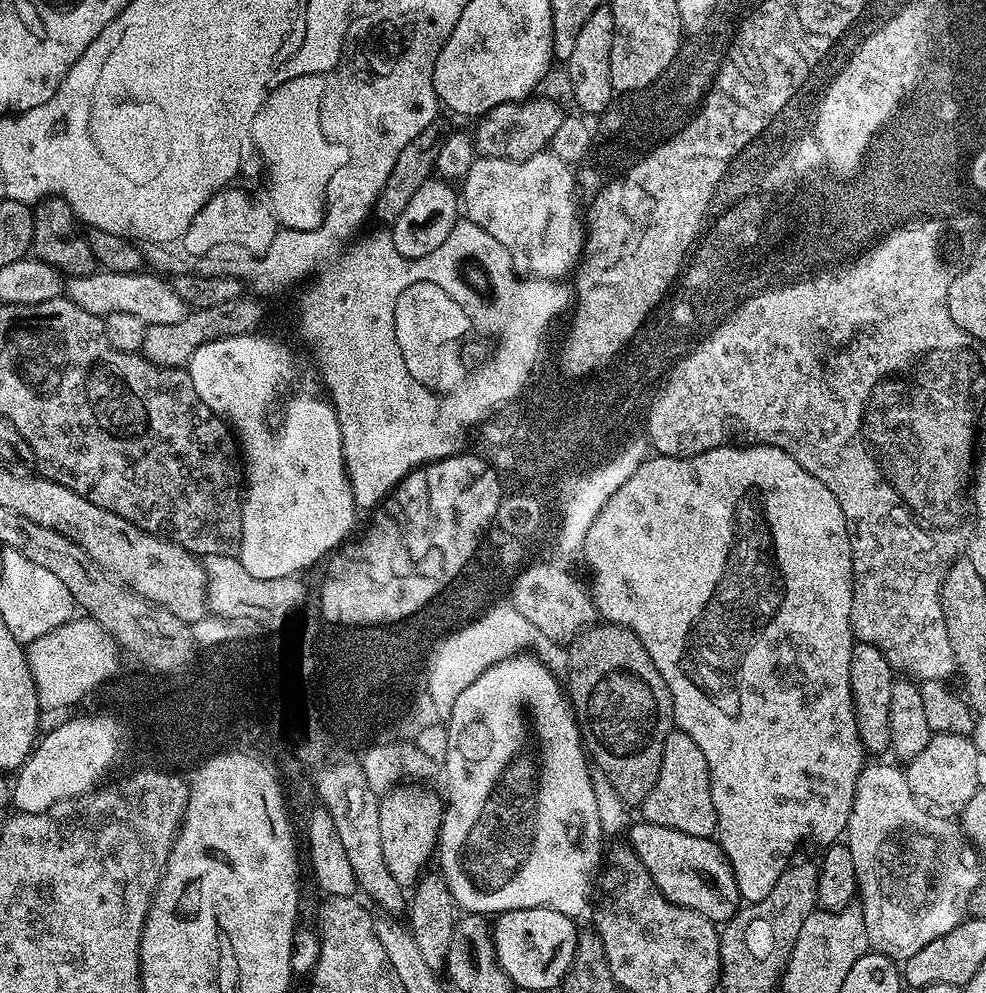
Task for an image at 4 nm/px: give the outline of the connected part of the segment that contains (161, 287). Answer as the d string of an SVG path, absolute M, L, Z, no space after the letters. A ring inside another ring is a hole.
M97 270L90 275L67 279L65 293L82 310L101 318L112 313L137 315L147 325L169 325L180 322L189 313L189 307L176 294L173 287L159 275L145 271L118 274L116 271ZM165 280L165 282L163 281Z

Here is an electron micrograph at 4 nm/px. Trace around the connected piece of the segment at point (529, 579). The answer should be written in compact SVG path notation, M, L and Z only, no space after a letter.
M536 568L516 584L516 604L520 611L533 620L544 632L557 638L579 636L585 628L597 623L597 610L588 605L583 593L585 585L565 568Z

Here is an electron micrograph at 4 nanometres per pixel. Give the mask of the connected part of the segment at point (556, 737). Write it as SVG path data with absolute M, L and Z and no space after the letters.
M517 654L515 656L507 656L504 660L500 660L497 664L491 664L486 671L478 674L478 678L474 678L474 682L470 682L470 686L460 688L456 693L456 701L454 702L453 713L450 714L450 720L447 724L449 734L449 744L446 746L446 752L442 761L444 767L444 788L448 791L446 795L446 803L444 806L444 820L440 824L440 838L438 841L438 860L440 856L439 875L444 877L444 881L448 884L448 889L452 895L453 901L457 905L464 907L465 913L487 913L487 908L496 908L495 910L507 910L513 908L516 896L520 896L520 888L516 888L516 884L520 884L520 868L516 868L516 860L544 860L544 908L550 910L558 910L562 914L573 918L580 918L580 915L587 913L590 908L590 901L594 896L594 881L598 876L598 865L602 860L602 852L600 856L600 840L602 841L602 833L600 831L600 823L598 822L598 801L594 798L594 786L592 785L592 768L590 767L589 757L586 755L584 742L580 738L580 726L576 722L576 713L572 710L572 702L568 698L565 685L561 683L558 677L540 660L535 654Z

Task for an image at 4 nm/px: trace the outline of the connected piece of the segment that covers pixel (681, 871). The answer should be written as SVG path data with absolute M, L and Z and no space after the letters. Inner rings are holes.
M645 820L633 823L628 830L631 851L639 858L641 864L652 877L654 885L672 904L694 909L715 924L725 924L735 915L738 908L724 908L728 900L728 892L720 888L720 872L734 880L734 874L728 857L719 844L711 837L684 834L682 831L671 830L670 827L658 826ZM708 844L708 848L704 848ZM696 848L704 848L704 856L692 856Z

